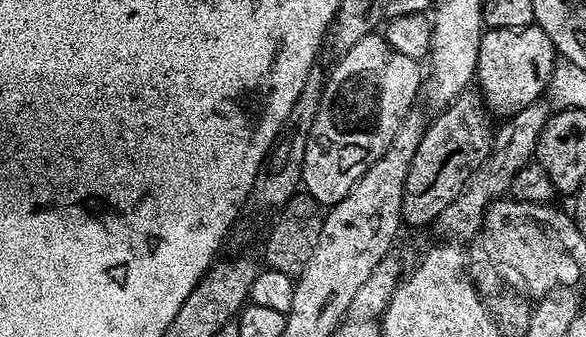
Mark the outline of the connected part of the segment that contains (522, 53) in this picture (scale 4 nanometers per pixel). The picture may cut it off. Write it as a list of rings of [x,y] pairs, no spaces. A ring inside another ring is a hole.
[[[541,27],[485,30],[480,38],[475,77],[475,82],[480,83],[478,91],[484,96],[485,108],[493,116],[511,117],[537,102],[547,92],[557,62],[556,47]]]

